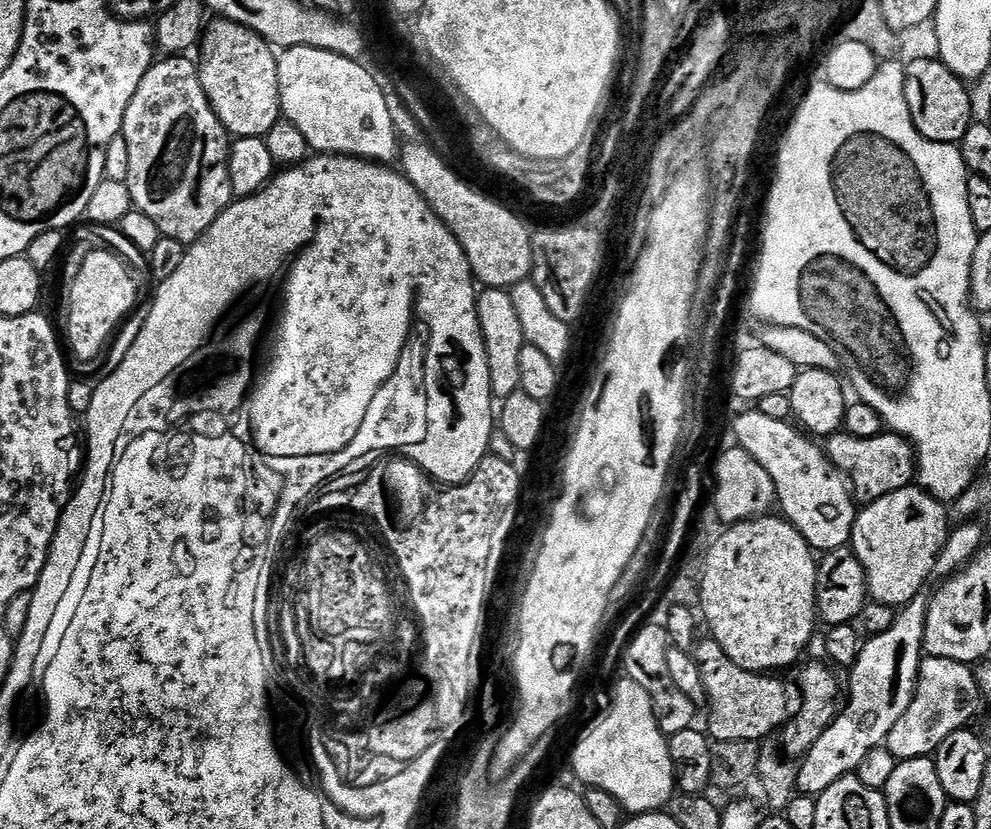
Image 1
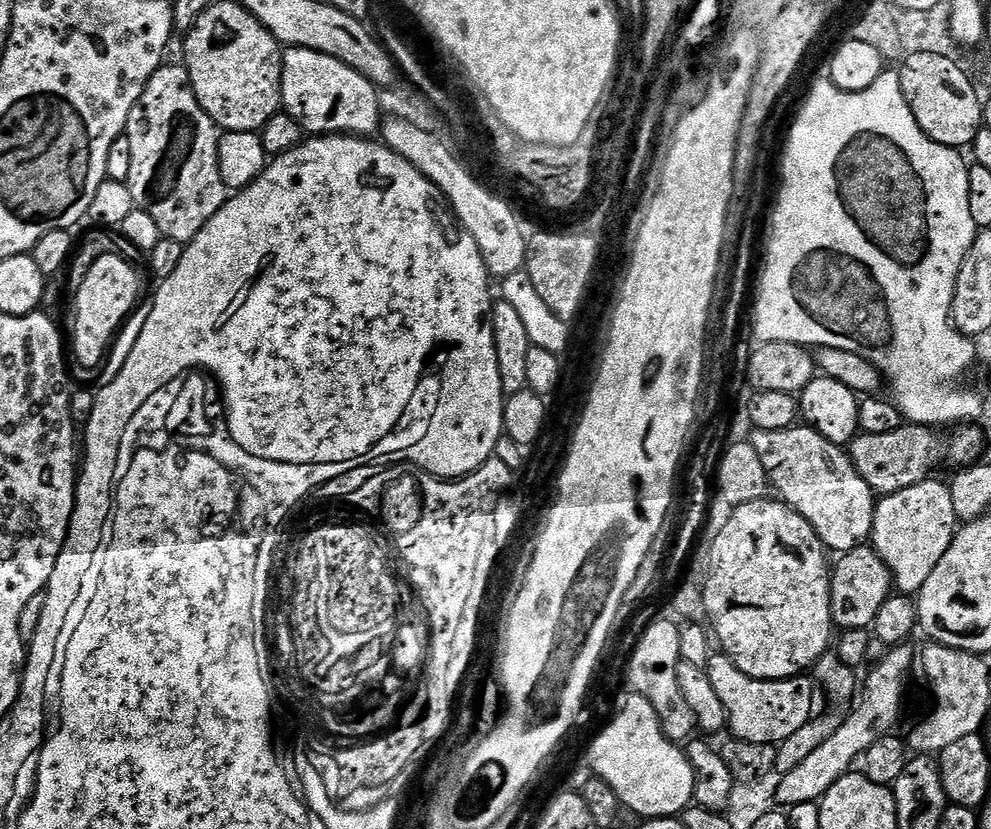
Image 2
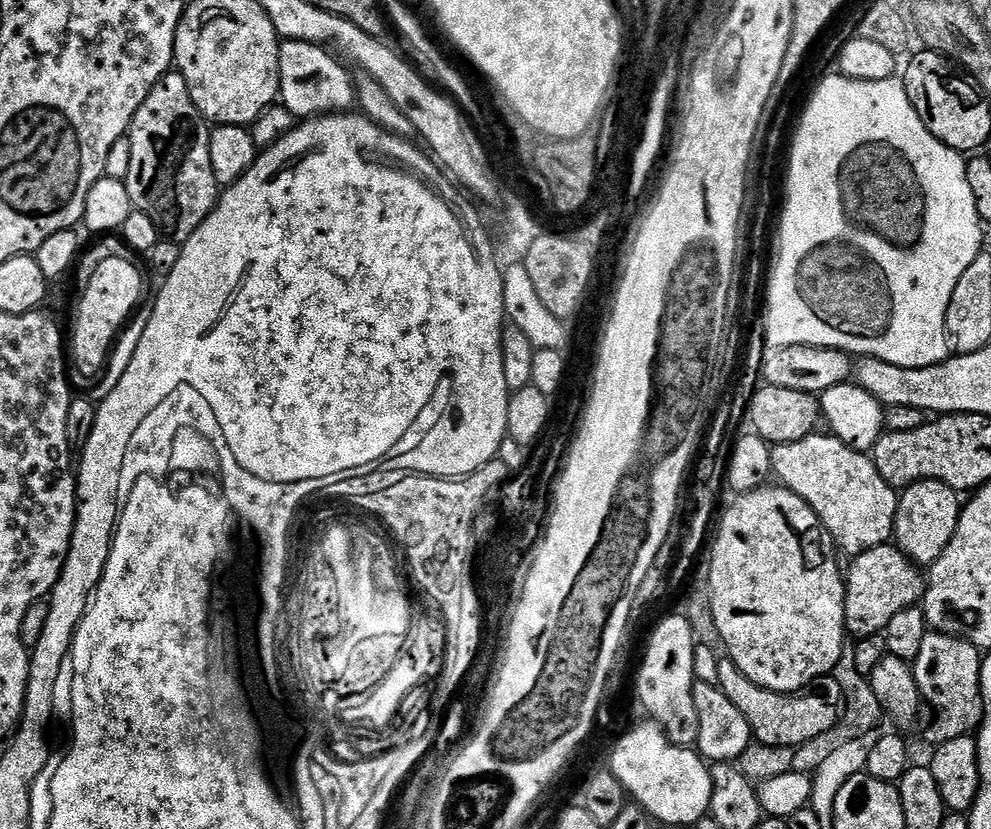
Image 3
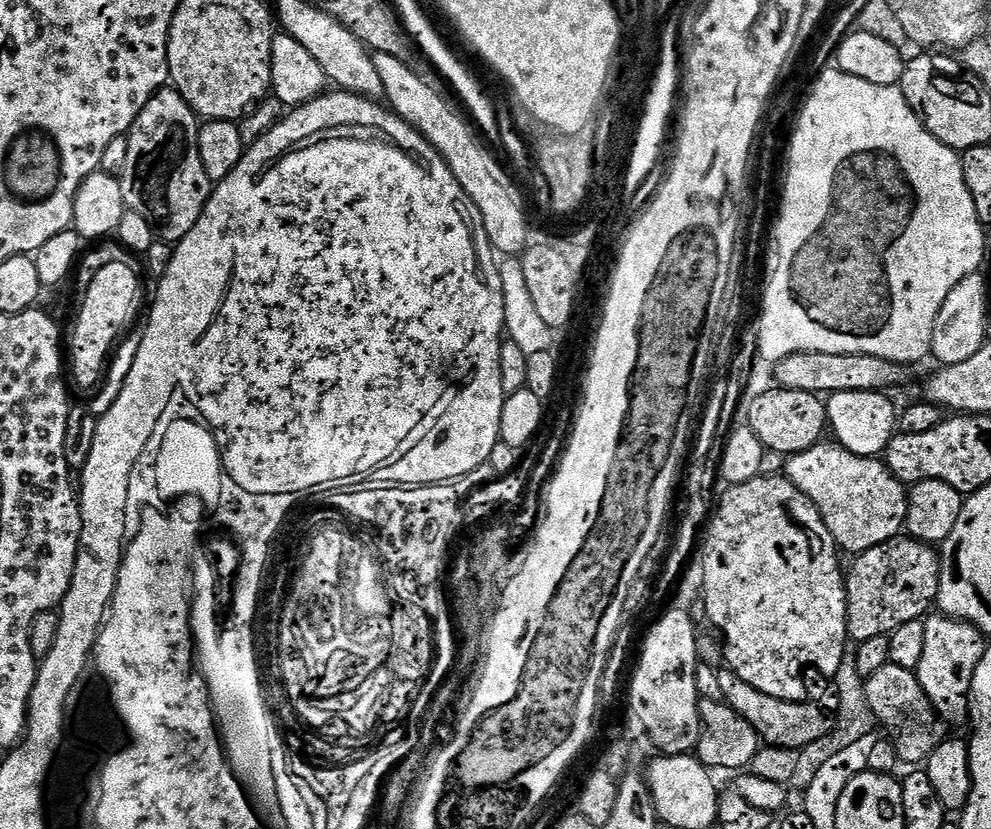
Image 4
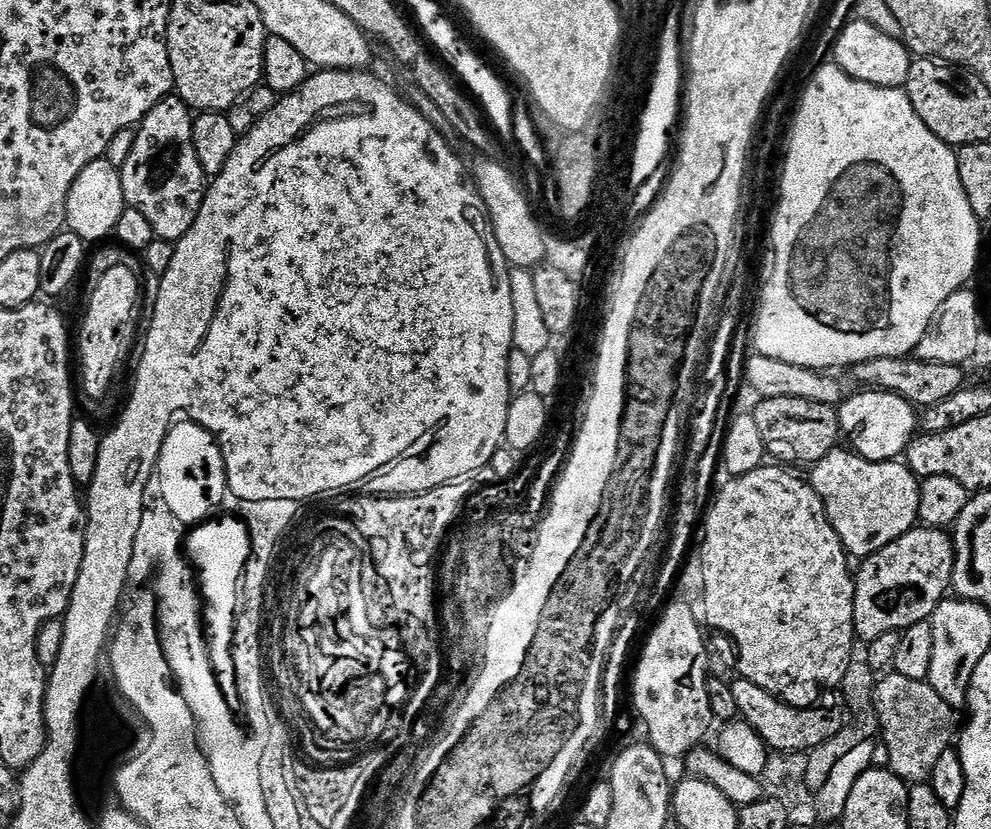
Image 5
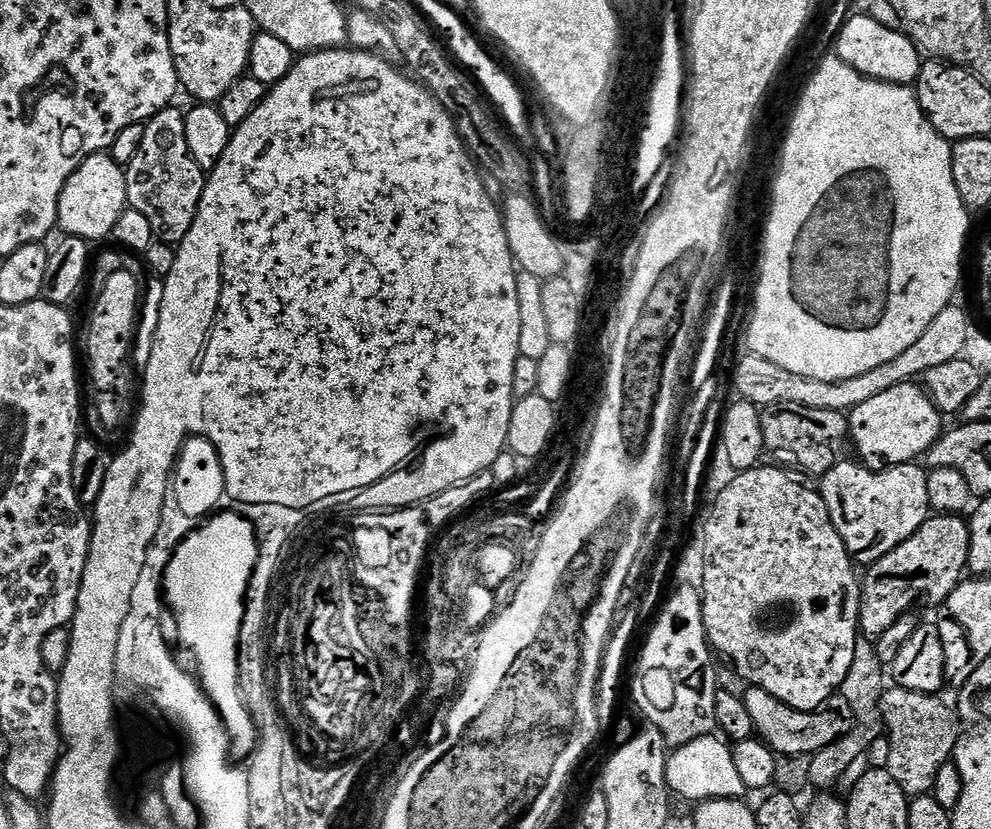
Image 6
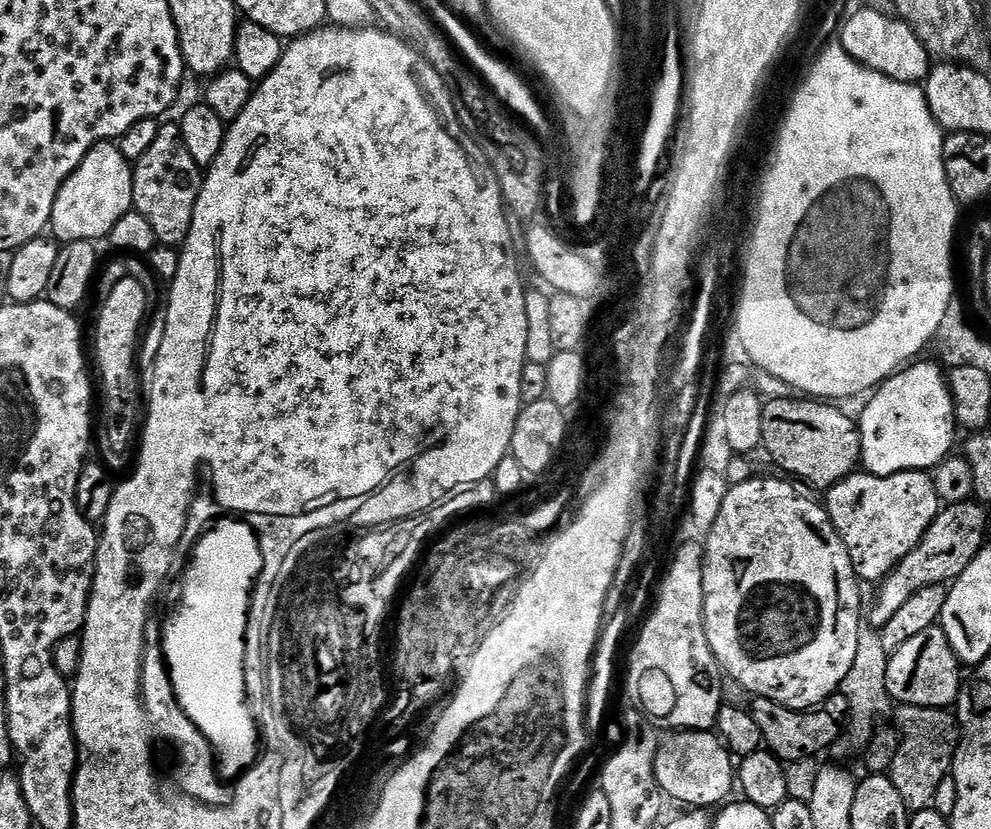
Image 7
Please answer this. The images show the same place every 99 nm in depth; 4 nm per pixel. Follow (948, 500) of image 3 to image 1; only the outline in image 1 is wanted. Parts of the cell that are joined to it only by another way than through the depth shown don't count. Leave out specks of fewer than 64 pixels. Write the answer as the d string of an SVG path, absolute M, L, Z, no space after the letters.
M909 486L886 494L873 504L864 504L857 511L856 521L852 527L850 549L865 571L865 582L868 584L868 596L877 604L903 606L909 604L919 592L925 591L924 583L936 570L936 559L942 546L948 540L950 531L950 512L941 501L924 491L919 486Z

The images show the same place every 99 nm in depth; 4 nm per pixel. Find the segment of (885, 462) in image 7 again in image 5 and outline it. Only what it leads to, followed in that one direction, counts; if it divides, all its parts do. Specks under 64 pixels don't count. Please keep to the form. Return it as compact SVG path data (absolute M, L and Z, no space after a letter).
M860 390L839 405L840 430L849 440L851 451L870 462L895 460L908 451L908 443L918 432L918 412L896 392Z

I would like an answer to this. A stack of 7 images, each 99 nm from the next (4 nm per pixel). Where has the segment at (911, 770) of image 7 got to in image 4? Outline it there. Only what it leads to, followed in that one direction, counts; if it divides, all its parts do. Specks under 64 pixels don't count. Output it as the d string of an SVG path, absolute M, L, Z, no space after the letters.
M890 662L873 676L867 677L864 684L869 706L882 728L884 726L887 739L892 741L899 763L904 766L923 765L938 743L938 717L926 690L922 690L915 671Z

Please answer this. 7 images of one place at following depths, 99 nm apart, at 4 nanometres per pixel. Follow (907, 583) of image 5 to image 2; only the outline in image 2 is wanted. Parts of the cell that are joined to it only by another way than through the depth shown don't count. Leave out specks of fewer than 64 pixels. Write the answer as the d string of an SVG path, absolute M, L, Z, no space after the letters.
M860 545L843 553L831 571L831 616L833 625L841 631L869 629L878 610L892 594L894 585L889 568L870 546Z

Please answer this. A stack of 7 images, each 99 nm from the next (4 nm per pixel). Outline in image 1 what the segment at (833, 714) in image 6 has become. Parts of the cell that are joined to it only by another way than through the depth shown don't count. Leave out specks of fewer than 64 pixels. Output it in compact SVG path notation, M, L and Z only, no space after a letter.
M702 639L695 645L694 655L702 674L708 728L706 732L713 741L755 740L763 742L779 733L789 723L794 712L794 700L788 697L788 688L772 674L748 672L738 666L722 650L717 640Z

